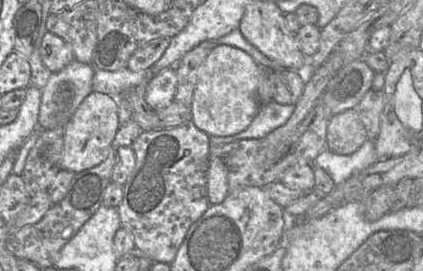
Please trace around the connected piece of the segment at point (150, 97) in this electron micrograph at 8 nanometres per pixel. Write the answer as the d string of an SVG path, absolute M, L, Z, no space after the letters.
M174 67L162 69L150 76L146 84L145 100L155 111L169 106L175 100L178 78Z

